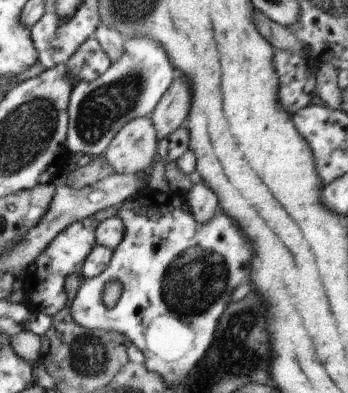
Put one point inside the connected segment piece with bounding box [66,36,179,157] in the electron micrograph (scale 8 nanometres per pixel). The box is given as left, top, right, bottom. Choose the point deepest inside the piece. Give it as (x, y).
(133, 86)

